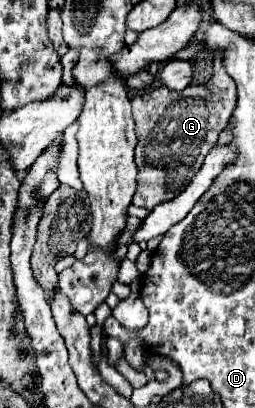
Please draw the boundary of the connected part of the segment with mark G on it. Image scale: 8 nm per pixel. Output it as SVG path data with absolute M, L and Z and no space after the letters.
M215 60L213 90L209 86L187 86L175 92L161 86L133 98L133 120L139 140L135 148L135 162L139 168L137 192L133 196L135 206L151 210L161 202L173 200L187 188L191 178L199 172L207 152L217 144L221 130L229 124L235 100L235 82L219 60Z

